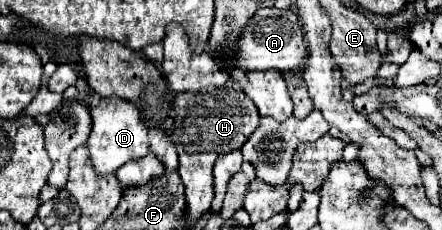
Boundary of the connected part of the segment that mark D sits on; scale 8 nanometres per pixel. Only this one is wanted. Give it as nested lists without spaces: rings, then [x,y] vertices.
[[[115,97],[103,99],[97,107],[91,109],[91,117],[93,117],[93,129],[91,129],[87,147],[89,147],[91,163],[97,175],[115,173],[127,161],[137,161],[147,155],[149,151],[147,127],[141,121],[141,115],[135,105],[131,105],[129,101],[115,99]]]

